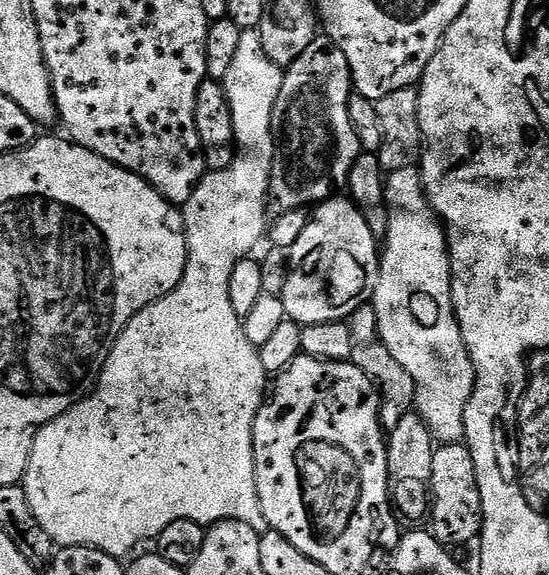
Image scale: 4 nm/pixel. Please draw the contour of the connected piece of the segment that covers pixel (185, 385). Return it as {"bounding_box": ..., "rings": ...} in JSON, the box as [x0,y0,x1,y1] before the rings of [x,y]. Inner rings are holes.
{"bounding_box":[23,31,285,558],"rings":[[[242,31],[239,46],[235,50],[235,58],[223,81],[225,93],[231,106],[231,118],[235,122],[237,156],[231,162],[231,166],[227,166],[223,170],[218,172],[206,171],[205,176],[198,182],[196,190],[191,194],[191,198],[183,205],[185,241],[189,251],[185,276],[179,282],[179,286],[175,286],[175,290],[171,290],[171,294],[159,298],[151,306],[147,306],[142,312],[135,314],[135,318],[131,318],[129,325],[122,330],[117,341],[113,343],[107,362],[101,367],[101,374],[97,377],[92,391],[84,398],[78,399],[77,403],[72,408],[68,408],[59,418],[43,425],[37,431],[37,437],[33,439],[23,487],[27,494],[27,502],[31,502],[31,510],[35,513],[35,518],[39,518],[39,526],[43,526],[43,530],[47,530],[54,545],[63,548],[91,546],[112,556],[125,558],[130,555],[128,552],[132,548],[139,547],[144,540],[156,541],[157,535],[163,530],[167,530],[167,526],[171,526],[171,522],[179,522],[180,520],[190,520],[206,526],[217,524],[220,520],[239,520],[247,522],[256,532],[264,534],[270,531],[267,518],[263,518],[263,506],[259,506],[259,490],[255,482],[257,467],[253,457],[253,427],[261,405],[265,403],[267,373],[261,361],[260,351],[254,344],[247,342],[243,317],[235,314],[234,308],[231,307],[231,274],[235,271],[238,262],[246,259],[252,253],[249,251],[260,240],[263,240],[267,232],[265,204],[267,208],[270,203],[269,179],[273,177],[274,153],[271,118],[273,117],[273,107],[279,98],[279,90],[283,86],[284,77],[285,73],[282,68],[275,62],[271,62],[271,58],[267,58],[267,54],[263,52],[260,31]]]}

